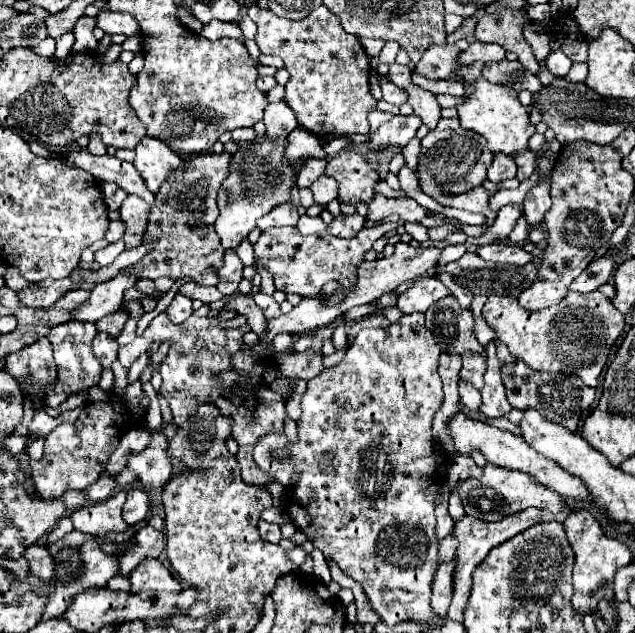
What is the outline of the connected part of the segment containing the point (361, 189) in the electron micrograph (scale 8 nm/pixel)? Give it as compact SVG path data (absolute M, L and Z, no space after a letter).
M355 151L337 153L325 169L325 175L333 177L339 183L339 199L347 203L371 201L373 199L373 183L377 179L371 163Z

